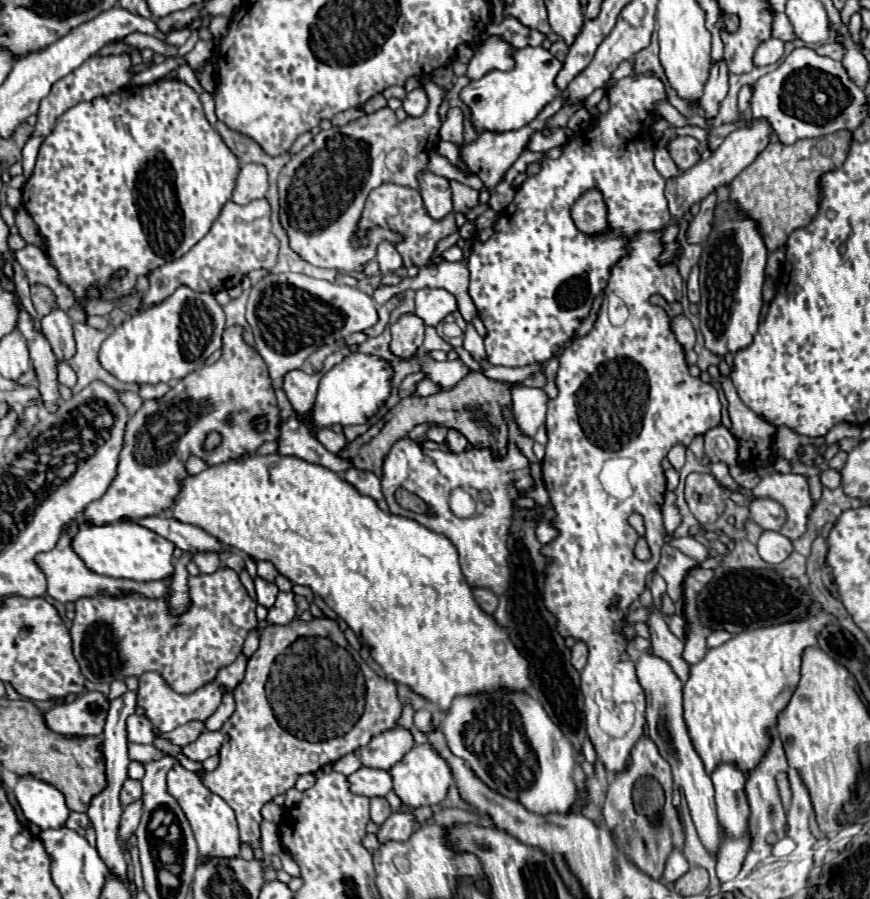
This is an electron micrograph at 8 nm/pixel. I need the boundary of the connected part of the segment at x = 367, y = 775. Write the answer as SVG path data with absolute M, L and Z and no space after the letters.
M361 767L353 775L347 777L351 785L351 793L363 795L363 797L385 797L393 789L391 775L381 769L369 769Z

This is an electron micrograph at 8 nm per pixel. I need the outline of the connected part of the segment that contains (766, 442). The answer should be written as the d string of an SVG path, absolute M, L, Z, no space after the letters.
M711 365L707 371L709 371L709 375L711 375L713 379L717 379L717 381L721 383L721 387L723 387L723 391L725 391L725 397L727 397L727 401L729 401L729 407L727 407L729 419L731 419L731 429L729 429L729 431L731 431L731 435L733 435L733 437L737 439L737 443L739 443L739 451L737 451L737 453L739 453L739 457L737 457L739 465L741 465L743 469L757 469L757 467L765 467L765 465L773 463L773 461L775 461L773 443L775 443L775 431L777 431L777 427L771 425L771 423L767 423L763 417L759 417L759 415L753 413L747 405L741 403L741 399L739 399L739 395L737 395L737 389L735 389L735 385L731 383L731 377L723 377L715 365Z

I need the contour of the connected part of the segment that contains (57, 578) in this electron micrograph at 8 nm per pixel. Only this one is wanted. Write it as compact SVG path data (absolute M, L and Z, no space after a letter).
M75 529L65 531L53 551L37 555L37 563L43 569L43 573L47 575L47 591L49 591L49 595L53 599L57 599L61 603L67 603L67 601L77 601L79 597L97 595L99 591L105 591L109 595L121 595L125 591L137 591L137 593L141 593L145 597L163 597L169 591L171 577L167 577L167 581L145 581L145 583L139 583L139 581L119 581L115 577L103 577L103 575L97 575L97 573L91 573L85 567L85 563L71 549L73 535L75 535Z

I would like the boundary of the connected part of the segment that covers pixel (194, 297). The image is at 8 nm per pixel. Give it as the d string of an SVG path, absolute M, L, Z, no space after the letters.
M185 285L157 305L143 307L119 325L101 345L101 365L125 383L169 383L199 369L221 347L225 313L211 293L199 293Z

